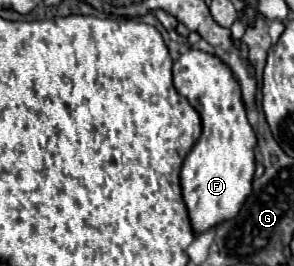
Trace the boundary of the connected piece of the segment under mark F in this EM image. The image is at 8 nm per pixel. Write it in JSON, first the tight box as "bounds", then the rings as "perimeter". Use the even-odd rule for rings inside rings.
{"bounds":[172,49,256,235],"perimeter":[[[190,49],[180,55],[172,73],[176,91],[188,99],[202,119],[202,135],[186,155],[180,171],[188,217],[192,221],[194,235],[200,235],[222,221],[234,219],[244,199],[252,193],[256,133],[246,119],[240,85],[236,83],[230,67],[218,57]]]}

